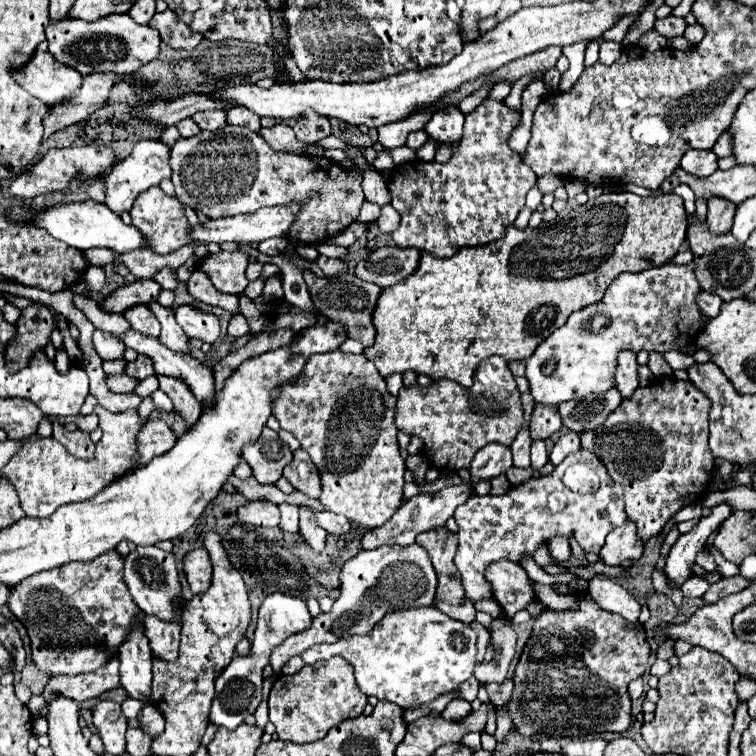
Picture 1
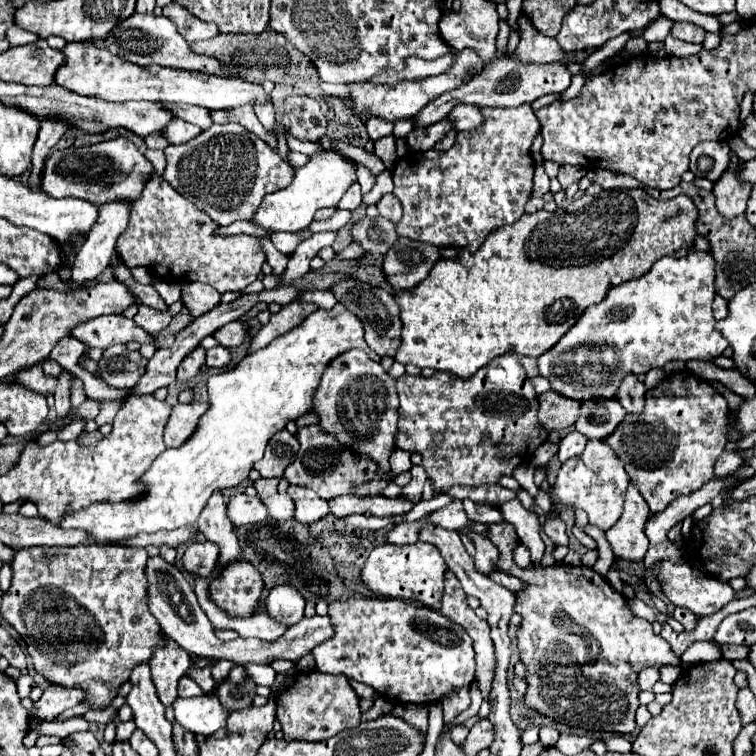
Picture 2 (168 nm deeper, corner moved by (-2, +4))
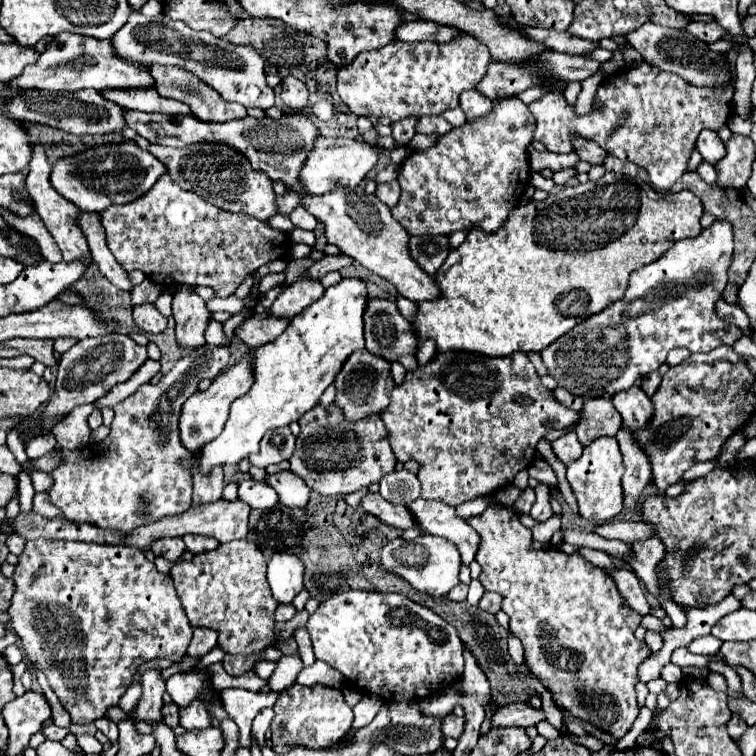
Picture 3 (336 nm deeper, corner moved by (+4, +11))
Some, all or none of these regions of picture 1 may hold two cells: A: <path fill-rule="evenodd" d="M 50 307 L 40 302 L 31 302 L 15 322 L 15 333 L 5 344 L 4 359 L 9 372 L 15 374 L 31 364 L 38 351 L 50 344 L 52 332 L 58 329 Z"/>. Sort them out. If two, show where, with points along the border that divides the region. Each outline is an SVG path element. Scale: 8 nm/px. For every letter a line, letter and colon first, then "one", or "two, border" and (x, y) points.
A: one

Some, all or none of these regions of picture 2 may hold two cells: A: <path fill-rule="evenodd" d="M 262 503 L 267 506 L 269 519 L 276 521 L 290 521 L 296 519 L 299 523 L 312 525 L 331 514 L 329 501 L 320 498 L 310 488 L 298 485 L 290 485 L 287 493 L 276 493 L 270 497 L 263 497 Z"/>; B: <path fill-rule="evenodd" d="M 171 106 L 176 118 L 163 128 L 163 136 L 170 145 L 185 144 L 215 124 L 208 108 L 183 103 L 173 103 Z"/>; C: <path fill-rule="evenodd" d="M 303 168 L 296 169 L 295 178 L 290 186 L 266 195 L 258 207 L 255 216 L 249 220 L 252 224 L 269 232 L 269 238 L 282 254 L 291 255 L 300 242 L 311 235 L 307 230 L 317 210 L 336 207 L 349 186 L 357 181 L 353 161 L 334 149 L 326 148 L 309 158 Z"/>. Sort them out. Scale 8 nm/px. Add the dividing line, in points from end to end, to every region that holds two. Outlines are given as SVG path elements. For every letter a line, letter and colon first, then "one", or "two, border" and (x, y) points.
A: two, border (286, 493), (294, 502), (294, 518)
B: two, border (176, 118), (194, 123), (202, 131)
C: two, border (306, 229), (298, 232), (276, 231), (269, 234)

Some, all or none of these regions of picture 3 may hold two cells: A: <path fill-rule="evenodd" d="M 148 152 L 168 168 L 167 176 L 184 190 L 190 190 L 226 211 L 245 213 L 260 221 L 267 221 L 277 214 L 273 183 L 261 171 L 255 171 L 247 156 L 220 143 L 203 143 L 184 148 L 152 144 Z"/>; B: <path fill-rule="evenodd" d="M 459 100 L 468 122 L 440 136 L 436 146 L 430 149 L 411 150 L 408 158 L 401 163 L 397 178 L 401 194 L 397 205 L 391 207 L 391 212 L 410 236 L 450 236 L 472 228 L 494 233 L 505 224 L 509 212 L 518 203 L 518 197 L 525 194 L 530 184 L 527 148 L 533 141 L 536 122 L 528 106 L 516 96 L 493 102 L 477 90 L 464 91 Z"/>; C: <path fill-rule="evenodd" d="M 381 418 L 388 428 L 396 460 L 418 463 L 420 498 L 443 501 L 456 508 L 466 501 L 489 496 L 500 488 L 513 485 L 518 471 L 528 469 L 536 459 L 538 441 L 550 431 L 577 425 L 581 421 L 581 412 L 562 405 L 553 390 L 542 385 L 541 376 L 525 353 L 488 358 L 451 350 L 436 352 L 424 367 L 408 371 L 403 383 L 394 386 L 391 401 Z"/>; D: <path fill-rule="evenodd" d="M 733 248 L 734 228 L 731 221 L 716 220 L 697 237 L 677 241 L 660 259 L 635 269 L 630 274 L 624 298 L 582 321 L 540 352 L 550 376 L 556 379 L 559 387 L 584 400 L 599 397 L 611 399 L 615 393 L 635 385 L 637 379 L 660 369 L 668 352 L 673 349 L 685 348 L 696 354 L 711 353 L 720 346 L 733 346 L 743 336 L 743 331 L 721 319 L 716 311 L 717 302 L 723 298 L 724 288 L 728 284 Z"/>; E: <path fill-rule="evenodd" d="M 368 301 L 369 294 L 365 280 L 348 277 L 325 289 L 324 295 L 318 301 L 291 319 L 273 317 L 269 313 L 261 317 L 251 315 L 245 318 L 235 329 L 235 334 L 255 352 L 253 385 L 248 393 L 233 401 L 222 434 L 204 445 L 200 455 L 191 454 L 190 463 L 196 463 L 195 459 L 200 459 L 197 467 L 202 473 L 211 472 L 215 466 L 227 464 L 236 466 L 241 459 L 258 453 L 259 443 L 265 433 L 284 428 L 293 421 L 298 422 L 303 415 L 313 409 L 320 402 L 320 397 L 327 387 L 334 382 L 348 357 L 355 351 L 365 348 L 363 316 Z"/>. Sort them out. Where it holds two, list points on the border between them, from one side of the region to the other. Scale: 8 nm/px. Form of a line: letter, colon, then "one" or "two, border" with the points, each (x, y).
A: one
B: two, border (493, 102), (491, 110), (487, 114), (468, 121)
C: one
D: one
E: two, border (289, 319), (285, 329), (279, 335), (253, 350)

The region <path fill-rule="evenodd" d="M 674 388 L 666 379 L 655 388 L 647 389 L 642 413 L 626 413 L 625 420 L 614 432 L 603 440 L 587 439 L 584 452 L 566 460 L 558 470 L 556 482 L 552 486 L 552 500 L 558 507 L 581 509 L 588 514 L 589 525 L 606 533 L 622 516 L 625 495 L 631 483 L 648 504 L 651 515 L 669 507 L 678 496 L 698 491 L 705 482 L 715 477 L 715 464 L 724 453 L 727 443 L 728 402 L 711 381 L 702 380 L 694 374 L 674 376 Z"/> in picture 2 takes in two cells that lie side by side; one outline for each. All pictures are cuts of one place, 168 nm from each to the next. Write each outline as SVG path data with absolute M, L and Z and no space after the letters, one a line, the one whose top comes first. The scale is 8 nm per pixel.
M679 374L674 376L674 388L666 379L655 388L647 389L642 413L631 415L626 413L625 420L614 429L614 432L601 440L614 451L616 457L623 463L631 483L648 504L651 515L658 514L669 507L678 496L689 495L698 491L705 482L715 477L715 464L724 453L727 443L728 402L711 381L702 380L694 374Z
M587 439L584 452L566 460L552 486L552 500L558 507L581 509L588 514L589 525L606 533L622 516L625 495L631 484L623 463L614 451L598 439Z

